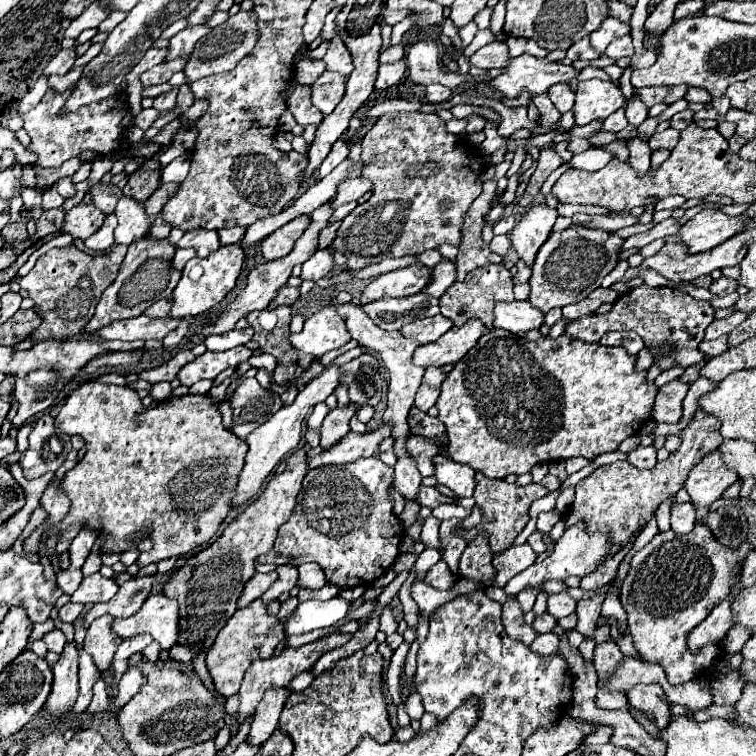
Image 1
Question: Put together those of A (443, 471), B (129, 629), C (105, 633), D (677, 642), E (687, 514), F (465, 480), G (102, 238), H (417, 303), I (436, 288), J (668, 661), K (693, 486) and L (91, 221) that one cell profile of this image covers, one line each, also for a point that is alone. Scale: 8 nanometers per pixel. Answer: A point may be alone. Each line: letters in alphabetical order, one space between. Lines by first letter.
A F
B
C
D J
E
G
H
I
K
L

